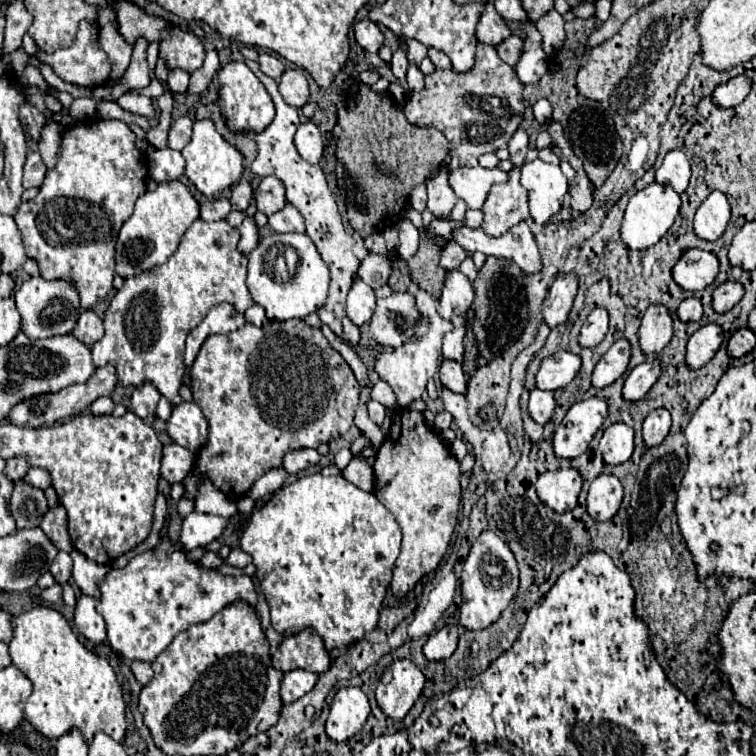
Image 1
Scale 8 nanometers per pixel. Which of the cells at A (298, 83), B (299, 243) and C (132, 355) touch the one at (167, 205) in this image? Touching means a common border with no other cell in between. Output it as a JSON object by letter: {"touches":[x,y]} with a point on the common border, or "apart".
{"A":"apart","B":"apart","C":{"touches":[169,256]}}

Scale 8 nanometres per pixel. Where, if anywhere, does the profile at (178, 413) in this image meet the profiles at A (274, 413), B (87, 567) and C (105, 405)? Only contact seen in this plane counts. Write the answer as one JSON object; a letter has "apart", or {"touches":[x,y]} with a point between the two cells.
{"A":{"touches":[207,423]},"B":"apart","C":"apart"}

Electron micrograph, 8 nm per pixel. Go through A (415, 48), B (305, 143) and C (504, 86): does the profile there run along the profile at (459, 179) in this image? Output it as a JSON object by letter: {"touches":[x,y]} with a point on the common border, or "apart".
{"A":"apart","B":"apart","C":{"touches":[462,166]}}

